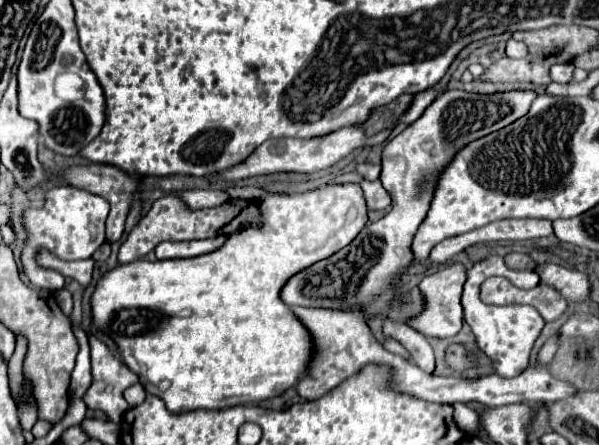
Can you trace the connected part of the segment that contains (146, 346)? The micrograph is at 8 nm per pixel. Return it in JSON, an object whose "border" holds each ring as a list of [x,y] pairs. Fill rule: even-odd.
{"border":[[[330,183],[330,185],[318,187],[314,191],[306,191],[302,195],[266,195],[258,203],[260,203],[260,223],[254,227],[246,225],[242,231],[232,233],[228,243],[224,243],[224,247],[220,247],[220,251],[214,251],[214,253],[208,253],[202,257],[192,257],[192,259],[174,259],[174,261],[170,259],[170,261],[154,261],[154,263],[152,261],[134,261],[130,265],[110,269],[96,283],[96,289],[90,299],[94,327],[98,331],[106,333],[118,345],[124,365],[140,377],[140,383],[144,385],[146,393],[160,397],[168,411],[172,411],[172,413],[184,413],[184,411],[194,411],[194,409],[226,409],[226,407],[234,407],[234,405],[262,401],[262,399],[274,397],[278,393],[278,389],[292,387],[298,381],[298,377],[304,375],[304,371],[306,371],[308,359],[312,355],[312,341],[310,341],[308,331],[304,331],[304,325],[292,313],[292,309],[280,301],[280,287],[286,283],[288,277],[296,275],[296,271],[302,271],[304,267],[310,267],[312,263],[326,259],[328,255],[332,255],[332,253],[340,251],[342,247],[346,247],[348,243],[352,243],[352,239],[364,229],[364,225],[368,221],[366,201],[362,195],[362,187],[358,183],[346,183],[346,185]]]}

